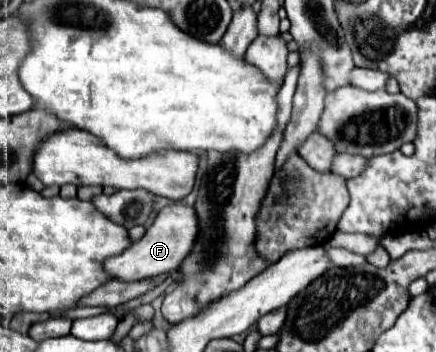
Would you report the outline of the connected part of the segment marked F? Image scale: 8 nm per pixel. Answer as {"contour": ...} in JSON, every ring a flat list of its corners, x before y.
{"contour":[[172,204,158,212,154,224,146,234,126,248,122,254,112,256,104,262,104,270,118,280,140,280,158,274,168,274,178,270,186,260,186,254,194,248,194,238,198,238,198,218,194,218,194,208,184,204]]}

